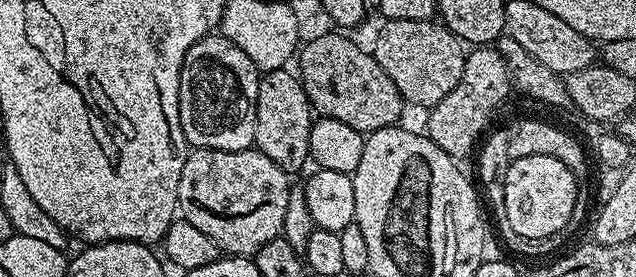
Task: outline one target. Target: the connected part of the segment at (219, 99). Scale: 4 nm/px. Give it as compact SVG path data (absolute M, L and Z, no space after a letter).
M208 34L189 46L179 83L179 117L188 145L226 152L252 147L260 77L249 54L222 34Z

